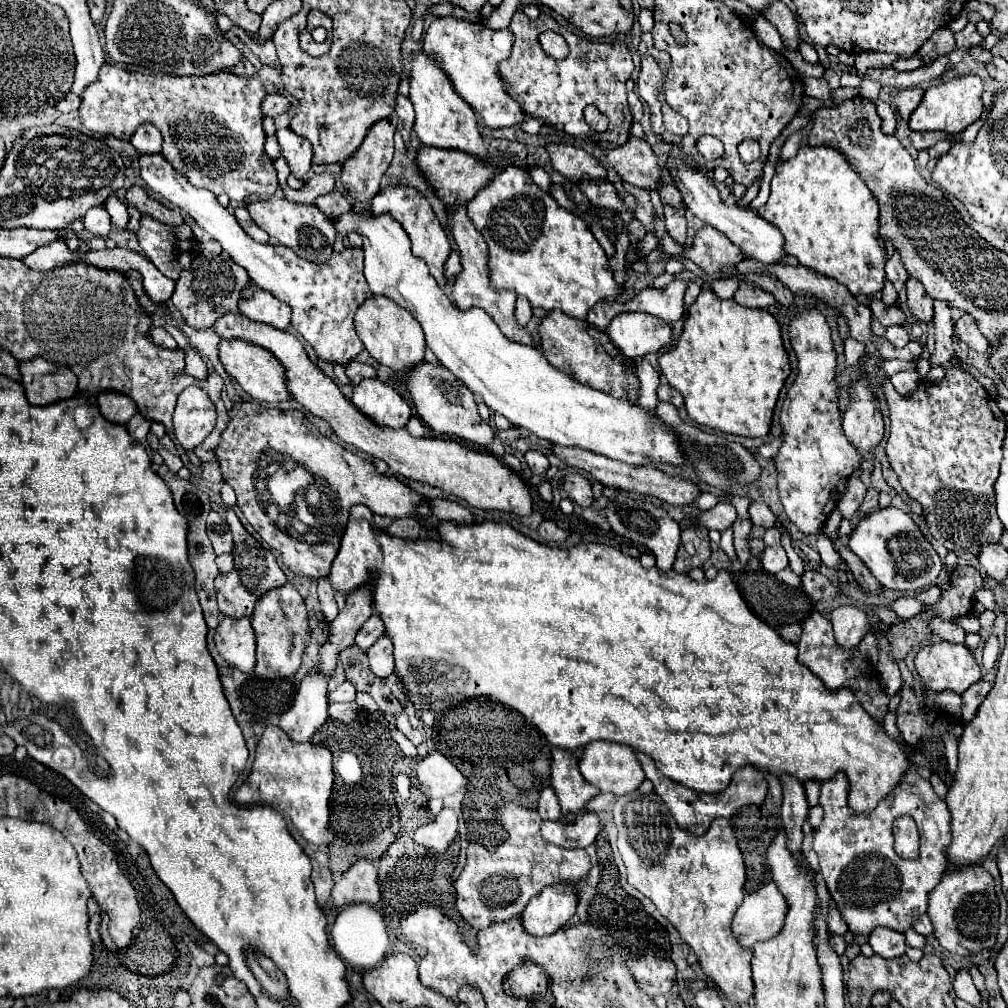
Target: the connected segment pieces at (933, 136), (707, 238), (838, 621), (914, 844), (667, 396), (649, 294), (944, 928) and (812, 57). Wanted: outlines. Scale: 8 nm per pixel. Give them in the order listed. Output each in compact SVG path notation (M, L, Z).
M910 133L910 141L912 141L912 145L920 151L920 149L930 149L930 147L934 147L938 141L942 141L942 139L948 139L948 135L946 133Z
M704 225L694 235L692 247L686 251L686 257L690 257L708 275L712 275L712 273L720 271L724 265L736 265L736 263L740 263L744 255L716 227Z
M836 607L832 611L832 625L840 647L856 647L870 631L870 621L858 607Z
M898 817L894 821L894 849L902 859L918 859L920 831L912 817Z
M662 381L660 387L658 387L658 399L660 399L660 401L668 401L668 403L672 403L674 407L682 407L682 405L684 405L682 395L680 395L674 387L670 387L666 381Z
M674 279L662 289L650 287L640 291L634 299L620 303L622 309L638 309L644 313L652 313L664 321L678 321L684 313L684 291L686 283Z
M982 865L962 867L962 871L946 869L942 881L930 893L928 917L934 927L934 937L944 951L966 957L992 949L998 935L998 899L992 877Z
M800 41L800 55L804 57L806 63L818 63L818 53L816 53L814 45L810 45L806 41Z

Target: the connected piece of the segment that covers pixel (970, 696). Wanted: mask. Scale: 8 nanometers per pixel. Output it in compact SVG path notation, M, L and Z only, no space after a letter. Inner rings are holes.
M978 681L972 687L968 687L960 697L962 697L962 717L968 723L970 719L974 719L980 703L984 701L984 697L990 691L990 683L988 681Z

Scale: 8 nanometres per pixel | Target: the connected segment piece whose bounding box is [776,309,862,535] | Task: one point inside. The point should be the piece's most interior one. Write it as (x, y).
(815, 460)

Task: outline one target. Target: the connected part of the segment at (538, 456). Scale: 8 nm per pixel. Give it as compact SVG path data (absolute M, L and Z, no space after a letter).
M534 449L526 451L526 463L532 469L532 473L536 473L536 475L544 475L548 465L550 465L548 457L542 451L534 451Z

